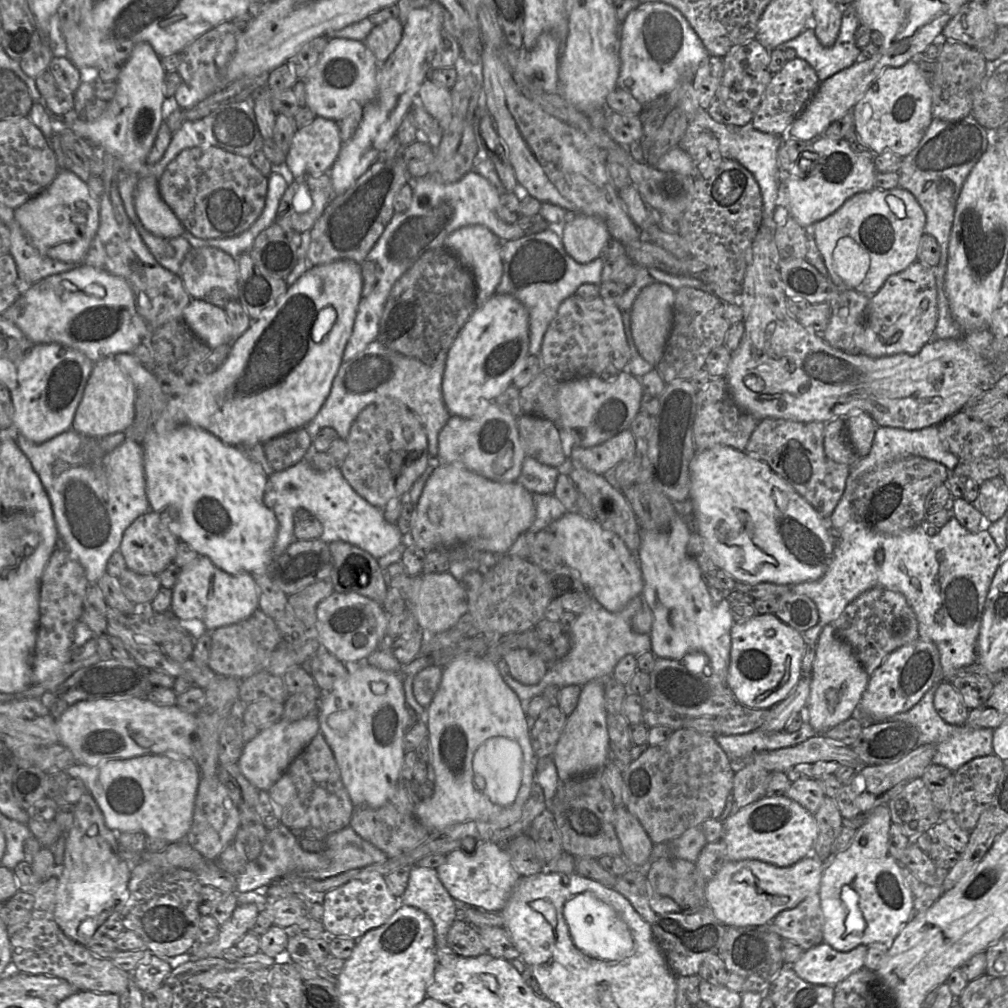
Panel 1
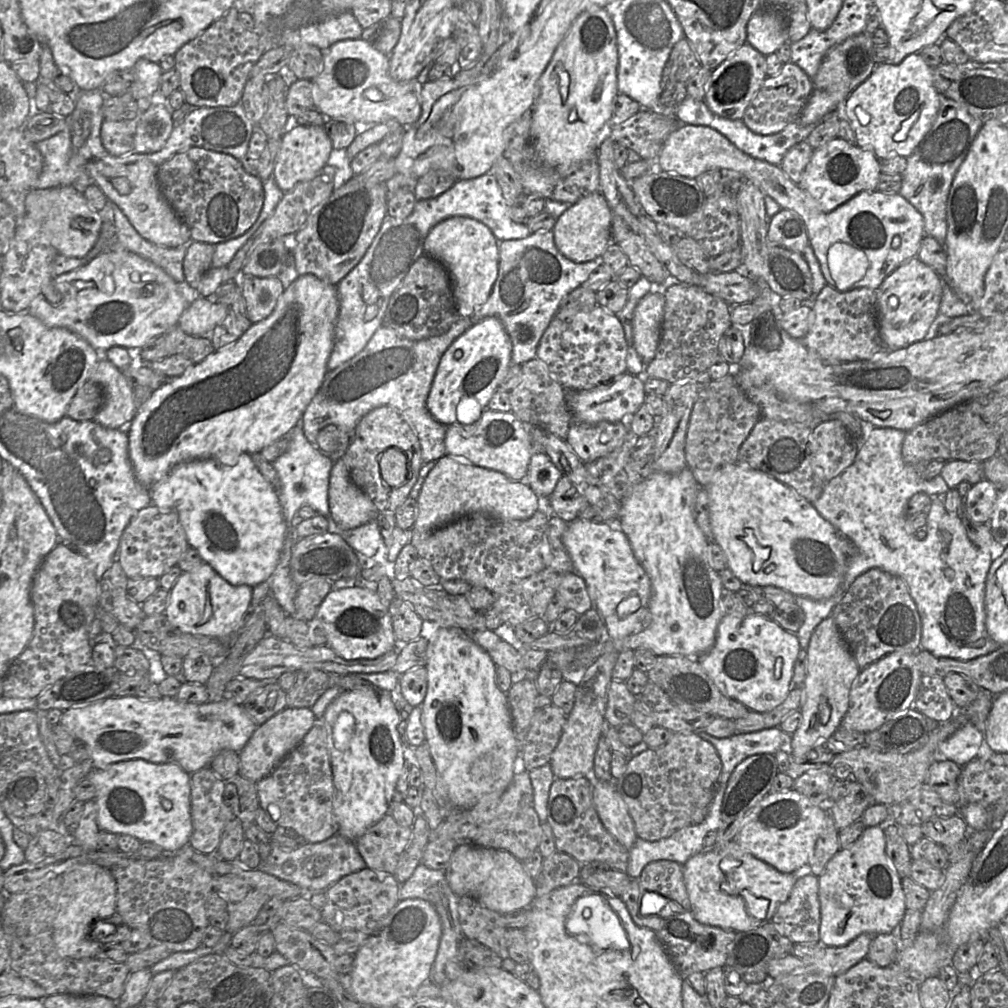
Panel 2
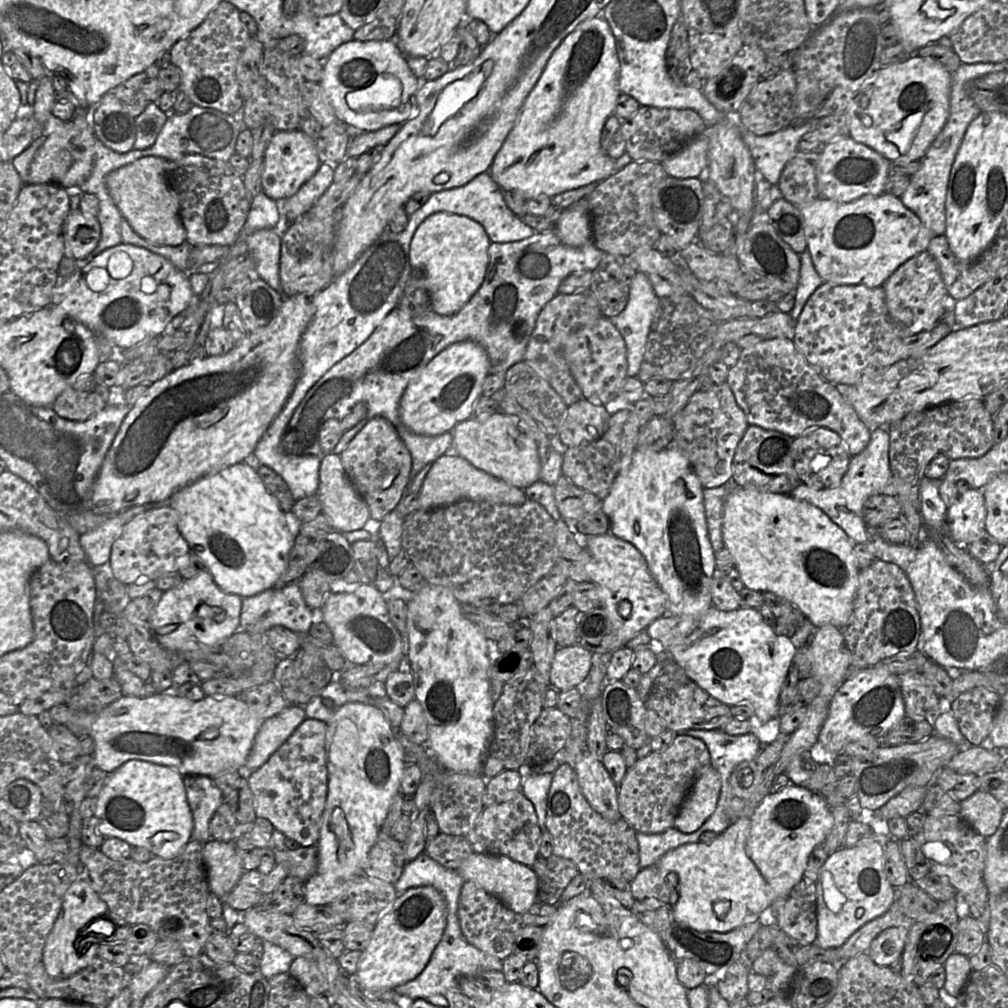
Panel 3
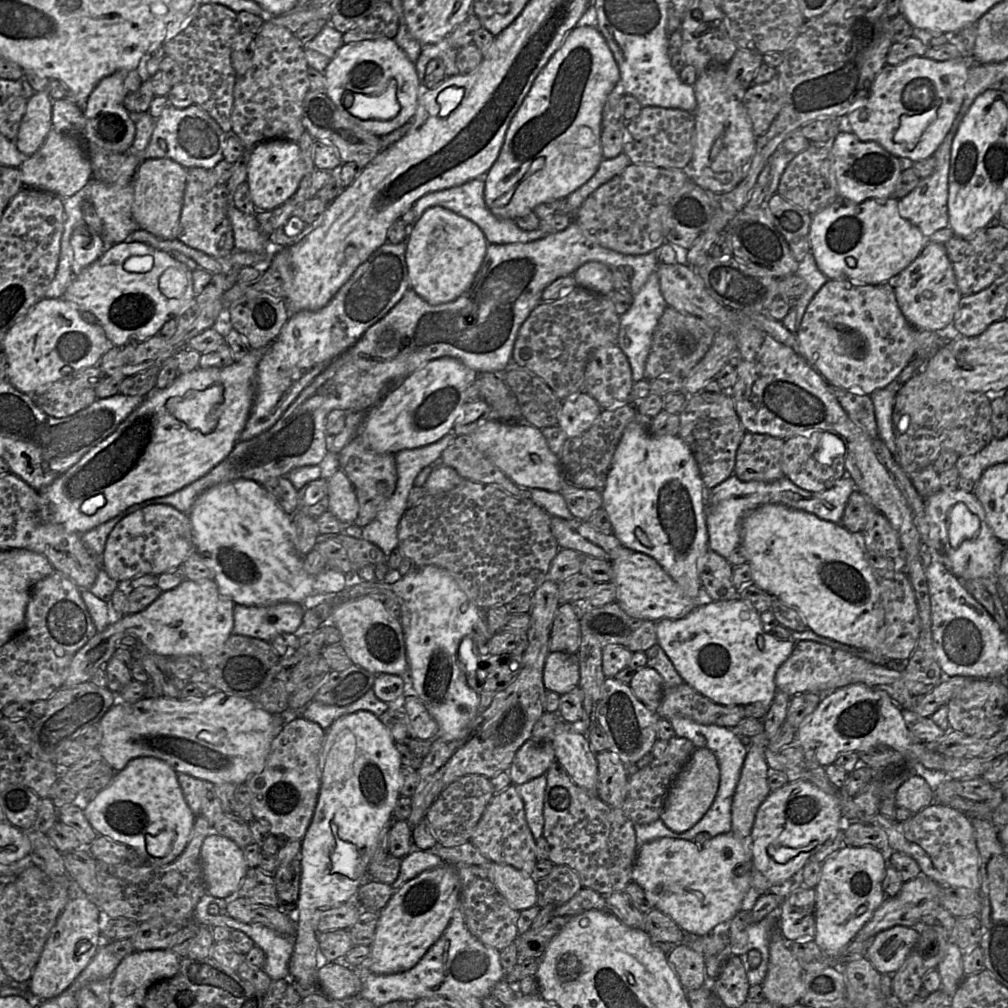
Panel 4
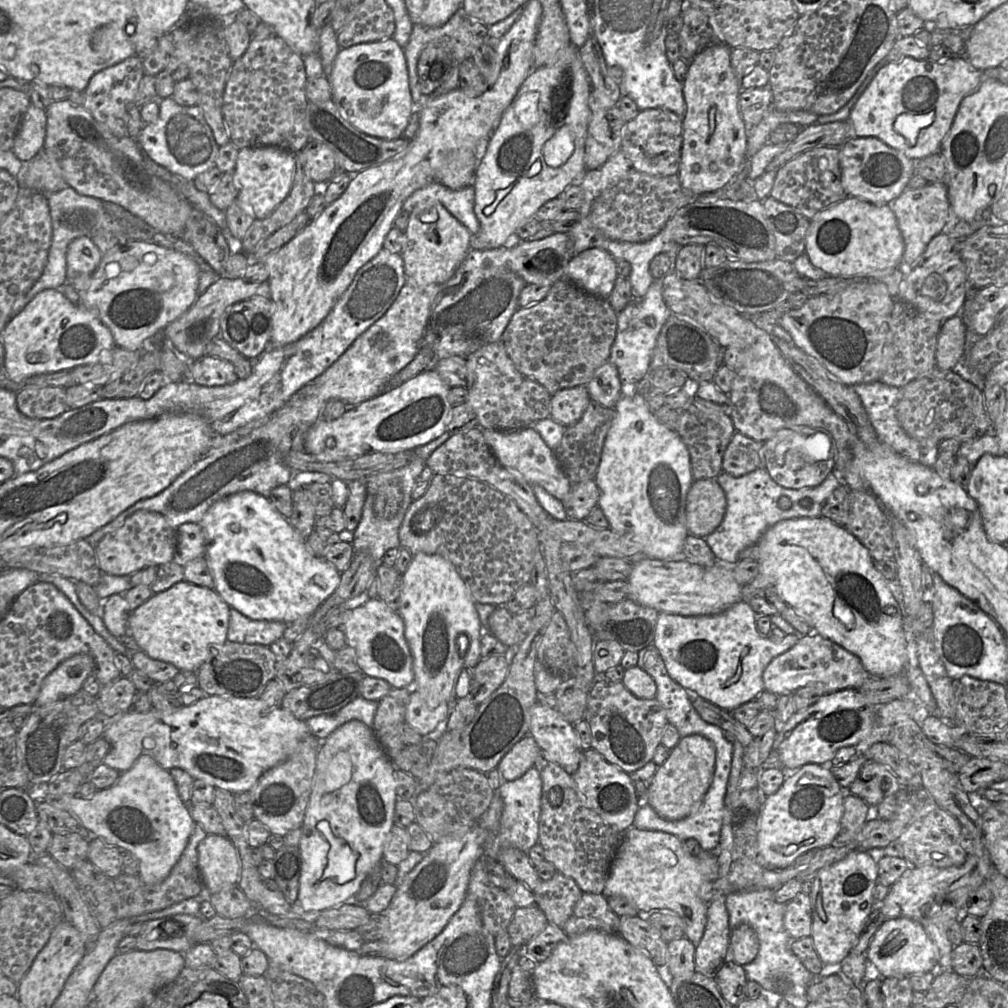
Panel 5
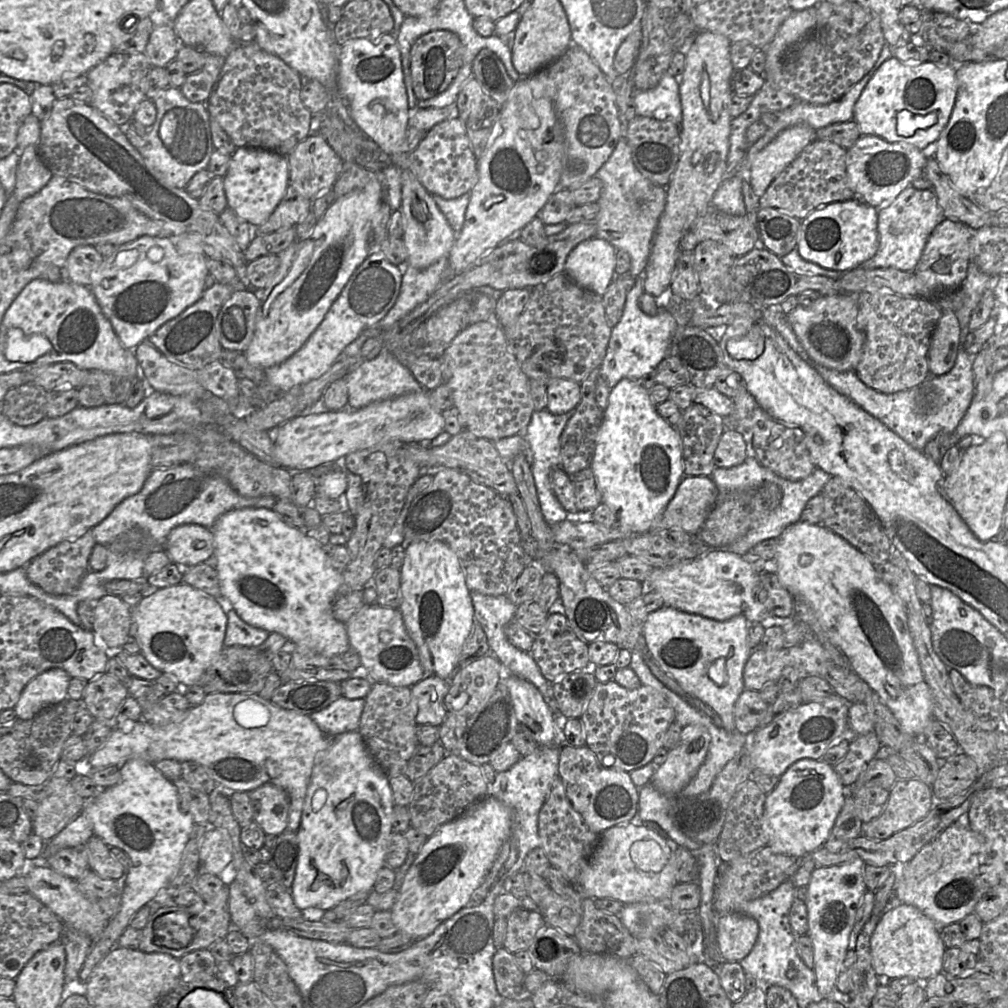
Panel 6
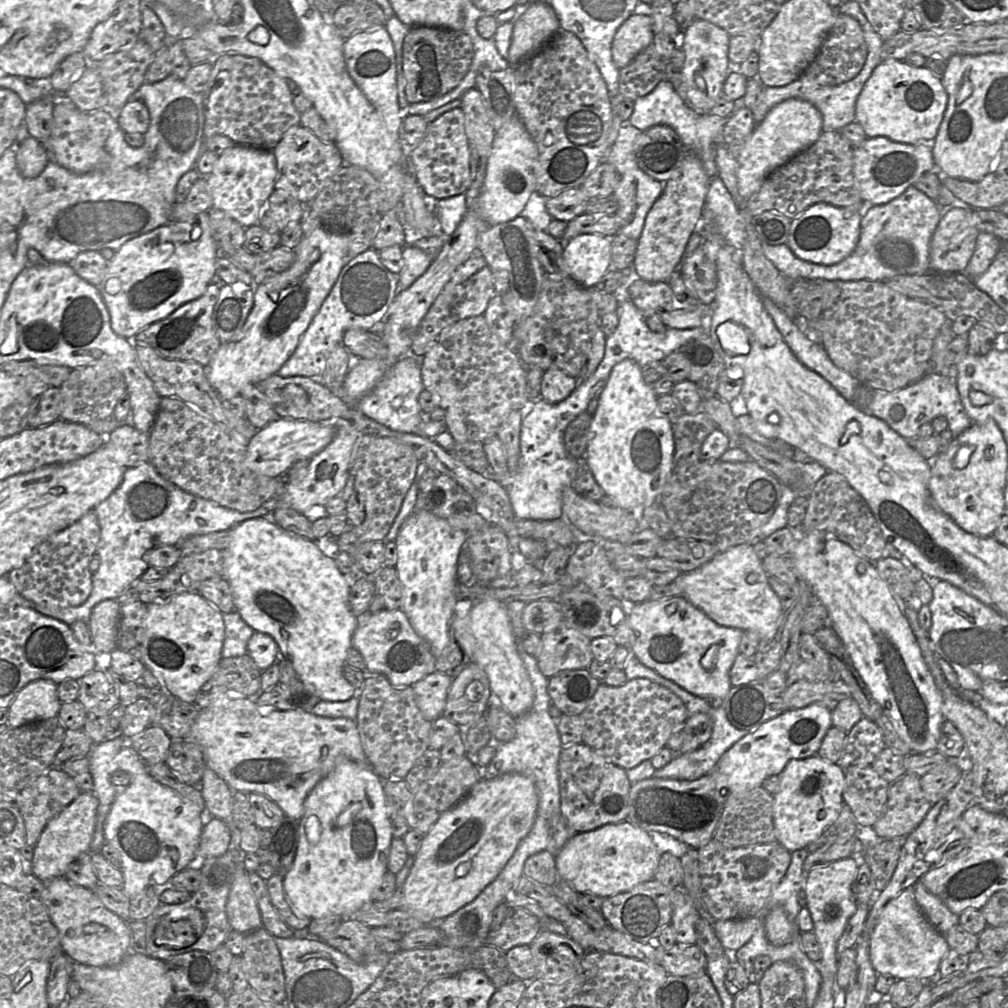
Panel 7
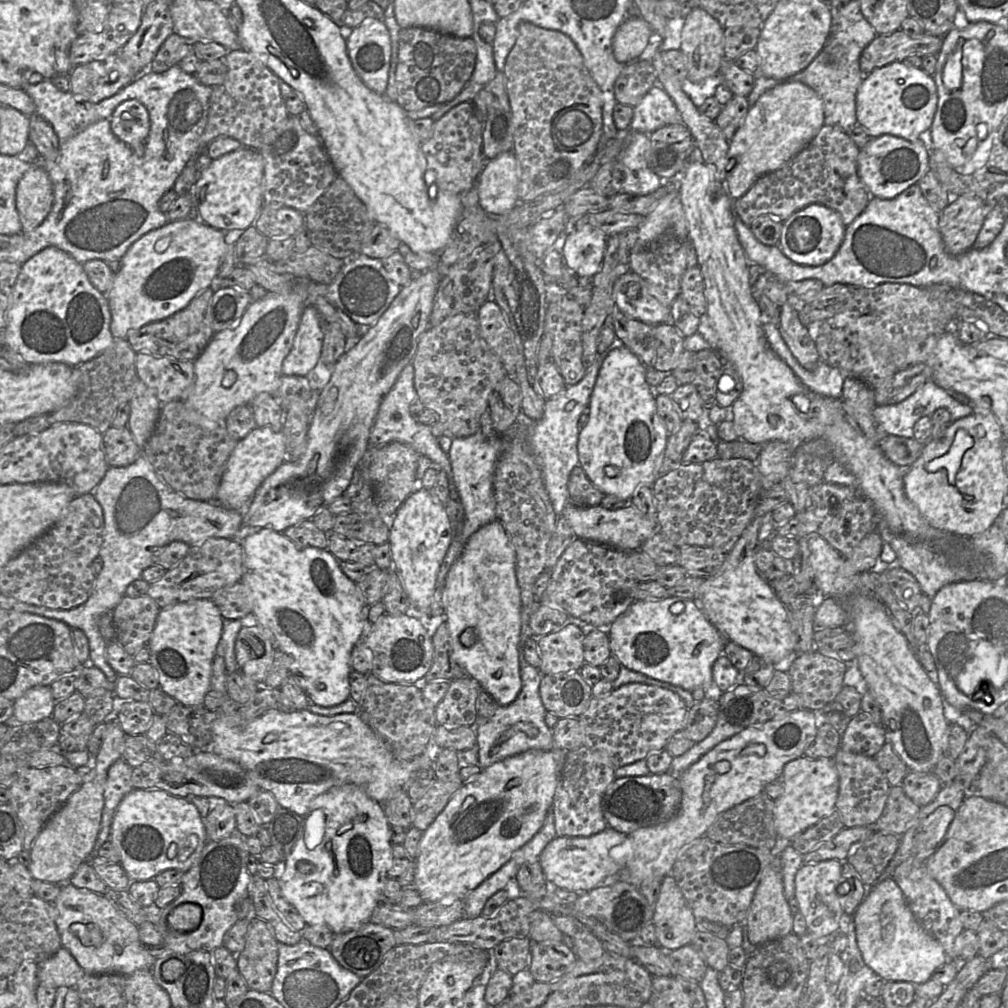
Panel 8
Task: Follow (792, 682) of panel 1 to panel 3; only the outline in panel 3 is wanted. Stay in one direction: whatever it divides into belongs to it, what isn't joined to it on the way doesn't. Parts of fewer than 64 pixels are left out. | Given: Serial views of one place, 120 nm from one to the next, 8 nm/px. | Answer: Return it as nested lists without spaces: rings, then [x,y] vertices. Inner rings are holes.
[[[712,605],[686,638],[677,638],[677,623],[677,617],[663,615],[645,630],[658,641],[657,647],[667,652],[687,677],[713,698],[730,707],[751,705],[755,711],[755,724],[779,719],[781,687],[797,652],[790,638],[776,634],[774,628],[764,621],[759,609],[749,607],[722,611]]]

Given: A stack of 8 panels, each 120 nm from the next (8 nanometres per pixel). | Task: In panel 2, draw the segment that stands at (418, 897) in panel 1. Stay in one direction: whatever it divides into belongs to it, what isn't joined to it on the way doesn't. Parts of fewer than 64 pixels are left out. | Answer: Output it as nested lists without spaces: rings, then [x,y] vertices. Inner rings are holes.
[[[420,863],[414,870],[411,877],[400,885],[399,900],[423,899],[431,903],[436,909],[442,925],[442,935],[439,942],[438,951],[432,966],[430,981],[437,985],[446,982],[445,966],[449,960],[458,955],[460,941],[464,937],[461,931],[458,914],[459,897],[450,888],[446,870],[433,870]]]

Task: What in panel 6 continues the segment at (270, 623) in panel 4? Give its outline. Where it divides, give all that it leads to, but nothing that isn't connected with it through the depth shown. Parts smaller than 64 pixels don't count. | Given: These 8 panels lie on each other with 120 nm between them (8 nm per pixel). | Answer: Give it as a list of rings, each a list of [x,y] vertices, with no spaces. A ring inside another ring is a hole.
[[[227,606],[227,627],[224,638],[224,647],[260,647],[269,634],[268,631],[262,628],[246,623],[232,607]]]

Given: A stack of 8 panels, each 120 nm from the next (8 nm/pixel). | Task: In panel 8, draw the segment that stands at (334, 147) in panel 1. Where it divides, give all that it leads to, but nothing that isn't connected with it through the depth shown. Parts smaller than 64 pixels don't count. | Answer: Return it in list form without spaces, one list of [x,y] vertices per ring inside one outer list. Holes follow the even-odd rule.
[[[242,146],[212,160],[193,186],[193,202],[196,201],[198,220],[221,230],[245,231],[254,225],[263,205],[264,159],[257,149]]]

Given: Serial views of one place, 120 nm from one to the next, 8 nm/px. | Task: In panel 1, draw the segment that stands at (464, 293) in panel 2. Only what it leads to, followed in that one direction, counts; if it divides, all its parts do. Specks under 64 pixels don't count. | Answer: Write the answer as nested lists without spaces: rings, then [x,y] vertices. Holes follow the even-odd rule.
[[[482,225],[462,227],[451,233],[444,241],[443,246],[458,258],[461,264],[471,272],[474,278],[476,285],[476,308],[478,305],[483,305],[496,292],[496,288],[501,281],[503,274],[502,242],[507,241],[501,241],[499,237]]]

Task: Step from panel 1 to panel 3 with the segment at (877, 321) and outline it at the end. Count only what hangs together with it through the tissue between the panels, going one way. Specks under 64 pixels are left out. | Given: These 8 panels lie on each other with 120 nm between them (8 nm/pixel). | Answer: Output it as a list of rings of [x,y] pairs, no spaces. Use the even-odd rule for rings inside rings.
[[[923,251],[900,265],[882,285],[892,320],[905,334],[932,329],[944,316],[951,298],[934,258]]]

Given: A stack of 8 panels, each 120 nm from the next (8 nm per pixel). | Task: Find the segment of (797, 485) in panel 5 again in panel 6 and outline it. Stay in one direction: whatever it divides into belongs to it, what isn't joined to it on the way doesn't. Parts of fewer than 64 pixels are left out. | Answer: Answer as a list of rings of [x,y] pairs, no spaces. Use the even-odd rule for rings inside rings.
[[[768,419],[753,426],[752,455],[761,465],[784,479],[790,481],[802,480],[817,468],[813,464],[805,445],[805,433],[798,427],[788,428],[782,423],[781,425],[775,424],[776,420]]]

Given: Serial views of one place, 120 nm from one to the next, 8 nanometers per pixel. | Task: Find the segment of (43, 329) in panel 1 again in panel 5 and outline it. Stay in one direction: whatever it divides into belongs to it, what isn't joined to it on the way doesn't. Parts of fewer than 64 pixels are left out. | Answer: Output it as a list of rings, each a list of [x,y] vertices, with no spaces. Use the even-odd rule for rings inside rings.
[[[142,240],[121,241],[113,250],[102,256],[85,291],[79,291],[84,307],[92,310],[109,328],[116,346],[128,351],[140,350],[143,342],[163,330],[185,313],[198,298],[201,269],[187,255]]]

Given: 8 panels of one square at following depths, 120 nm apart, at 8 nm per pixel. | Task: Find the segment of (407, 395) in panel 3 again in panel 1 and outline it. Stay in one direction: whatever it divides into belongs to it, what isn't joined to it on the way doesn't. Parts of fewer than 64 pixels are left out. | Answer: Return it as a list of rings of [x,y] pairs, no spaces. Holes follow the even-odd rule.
[[[494,293],[483,305],[478,305],[474,310],[468,321],[465,323],[454,343],[448,351],[446,358],[446,365],[442,380],[442,394],[446,408],[451,416],[459,416],[465,419],[472,419],[481,415],[487,407],[494,403],[494,400],[505,391],[505,389],[512,384],[512,380],[517,373],[517,367],[529,355],[529,314],[525,306],[510,295],[503,295]]]

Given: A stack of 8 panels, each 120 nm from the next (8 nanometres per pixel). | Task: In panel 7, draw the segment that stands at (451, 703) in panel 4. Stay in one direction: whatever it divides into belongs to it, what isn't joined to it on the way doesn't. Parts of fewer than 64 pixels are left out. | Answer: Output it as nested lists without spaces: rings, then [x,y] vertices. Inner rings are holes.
[[[414,511],[402,524],[395,539],[397,547],[398,578],[402,583],[403,602],[401,609],[407,615],[415,631],[430,645],[437,657],[449,644],[448,622],[454,614],[457,602],[457,565],[461,549],[466,542],[466,534],[453,528],[445,519],[428,511]]]

